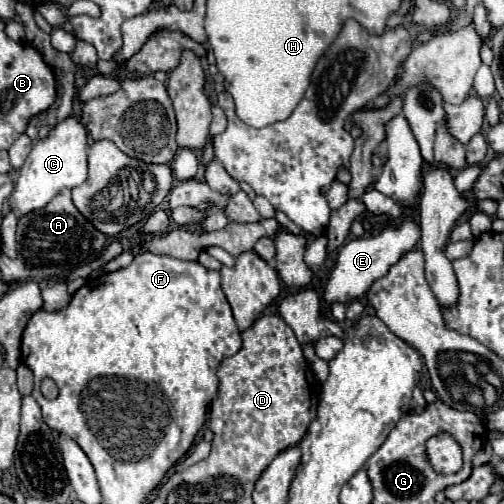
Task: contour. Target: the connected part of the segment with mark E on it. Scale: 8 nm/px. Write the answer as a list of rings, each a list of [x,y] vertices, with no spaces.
[[[403,221],[401,227],[397,227],[397,229],[385,229],[381,235],[359,237],[359,239],[345,243],[339,251],[337,263],[329,275],[327,285],[325,285],[323,299],[325,299],[327,307],[331,307],[333,303],[347,305],[353,299],[361,299],[375,279],[383,277],[389,271],[389,267],[399,261],[399,257],[403,253],[411,251],[417,245],[419,237],[421,237],[421,233],[419,233],[417,223],[415,221]]]

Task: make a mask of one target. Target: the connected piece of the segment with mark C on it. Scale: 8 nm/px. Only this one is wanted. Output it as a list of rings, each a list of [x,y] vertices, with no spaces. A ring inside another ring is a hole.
[[[67,117],[63,123],[57,123],[51,133],[37,141],[25,159],[25,165],[19,171],[15,191],[9,199],[11,211],[21,217],[29,211],[35,211],[39,207],[45,207],[53,195],[57,195],[61,189],[73,189],[77,185],[83,185],[87,179],[87,143],[89,131],[87,125],[81,121],[81,117]]]

